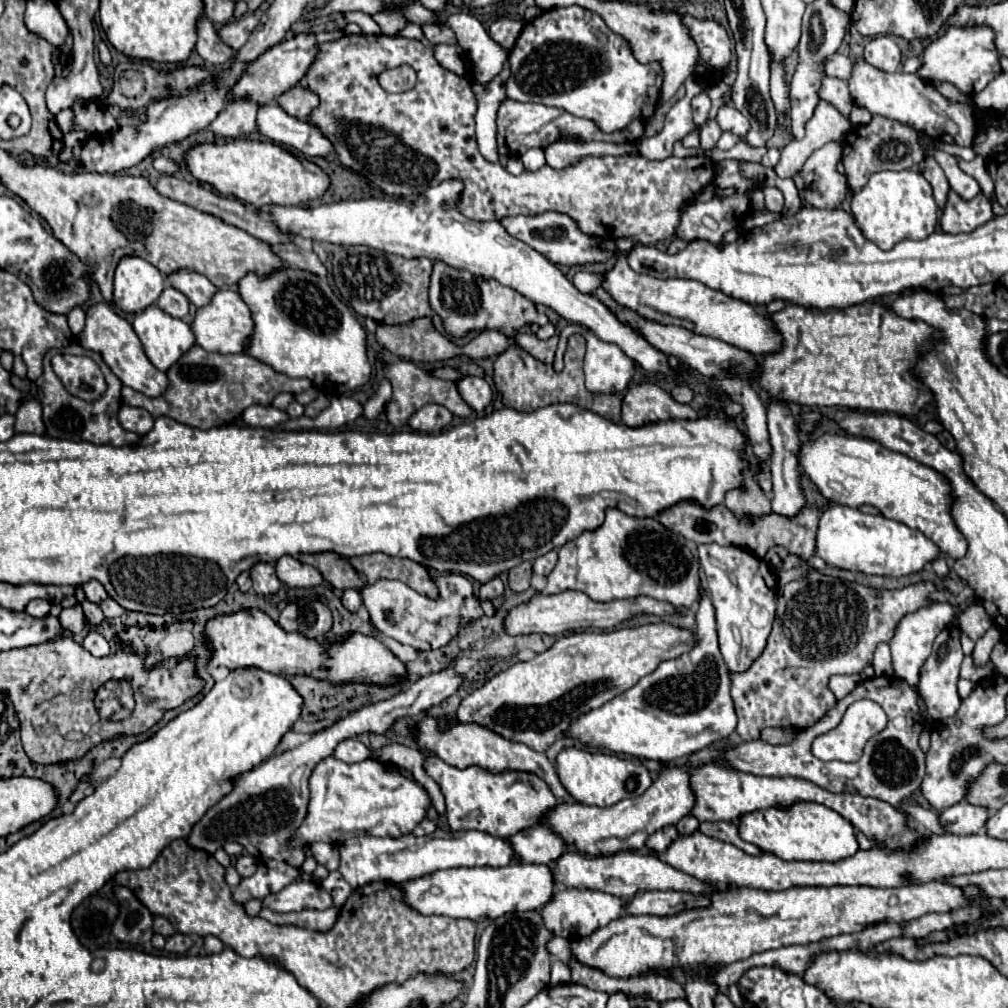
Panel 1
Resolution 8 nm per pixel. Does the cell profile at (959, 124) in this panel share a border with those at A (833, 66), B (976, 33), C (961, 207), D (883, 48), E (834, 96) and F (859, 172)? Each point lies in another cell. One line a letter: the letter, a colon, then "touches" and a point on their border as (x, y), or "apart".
A: touches (850, 69)
B: touches (924, 80)
C: apart
D: touches (879, 68)
E: touches (849, 92)
F: touches (907, 124)

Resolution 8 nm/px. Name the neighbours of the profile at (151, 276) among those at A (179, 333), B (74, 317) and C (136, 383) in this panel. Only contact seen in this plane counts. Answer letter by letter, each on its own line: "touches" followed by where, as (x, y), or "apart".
A: touches (144, 308)
B: apart
C: touches (116, 308)

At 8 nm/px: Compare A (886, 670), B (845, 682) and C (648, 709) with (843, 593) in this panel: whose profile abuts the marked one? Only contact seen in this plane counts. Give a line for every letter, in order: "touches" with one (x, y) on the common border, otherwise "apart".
A: touches (875, 651)
B: touches (838, 674)
C: touches (733, 703)

